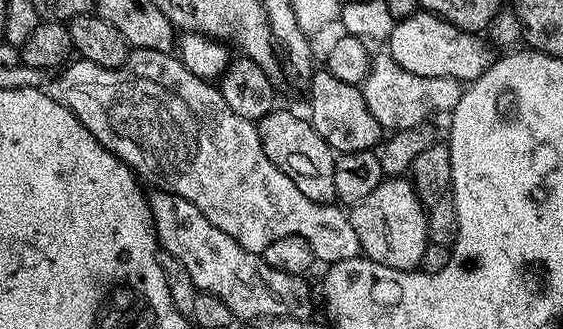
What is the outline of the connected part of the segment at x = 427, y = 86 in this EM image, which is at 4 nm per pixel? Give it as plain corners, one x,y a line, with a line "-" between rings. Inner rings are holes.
389,54
375,55
371,59
370,73
360,87
364,100
368,102
368,108
372,110
372,116
382,129
390,132
408,130
417,124
425,124
434,118
430,116
438,116
441,112
453,112
464,91
463,81
412,74
412,70
400,66
400,62
396,62

